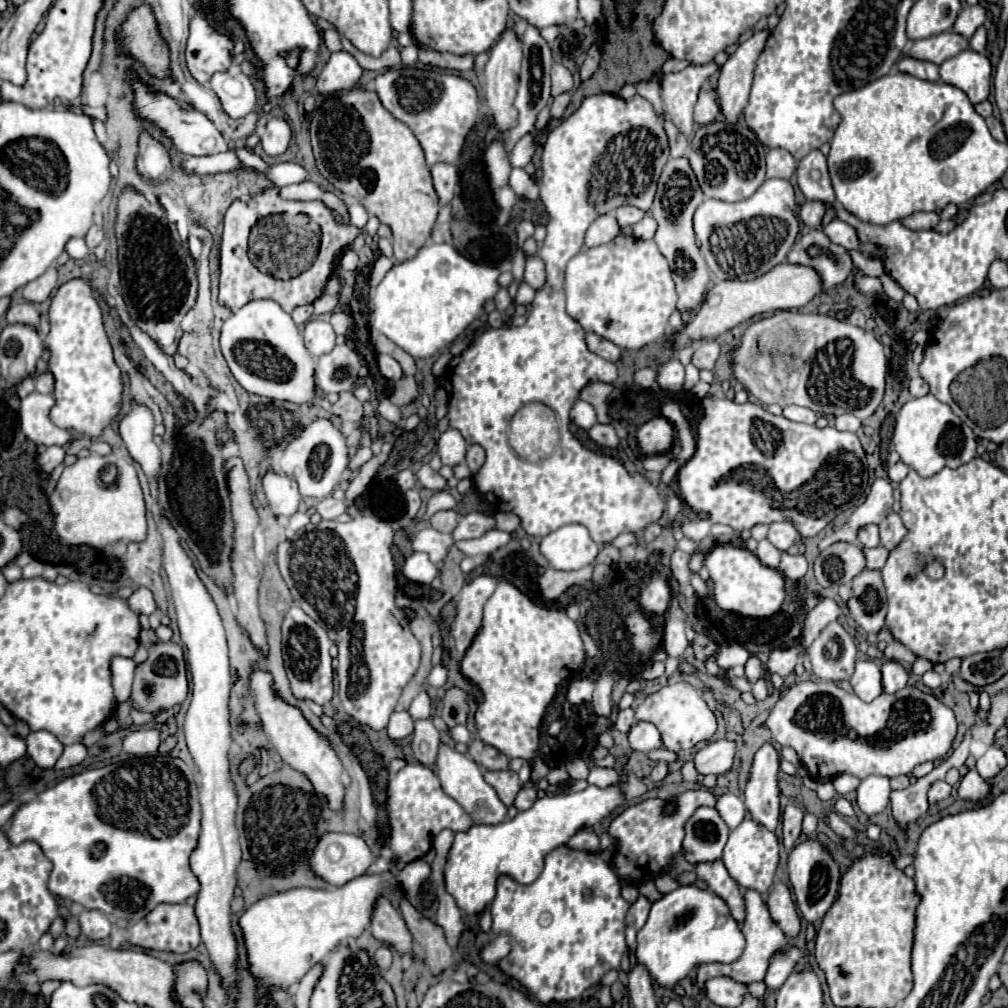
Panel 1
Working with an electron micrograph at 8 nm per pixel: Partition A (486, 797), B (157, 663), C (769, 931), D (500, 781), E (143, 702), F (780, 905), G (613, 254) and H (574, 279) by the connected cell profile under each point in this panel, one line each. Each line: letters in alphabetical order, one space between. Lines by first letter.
A
B E
C
D
F
G H

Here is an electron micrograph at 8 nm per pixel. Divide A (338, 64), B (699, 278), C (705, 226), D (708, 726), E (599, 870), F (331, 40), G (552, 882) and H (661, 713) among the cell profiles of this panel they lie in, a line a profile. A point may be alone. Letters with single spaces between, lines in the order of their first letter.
A
B
C
D H
E G
F

